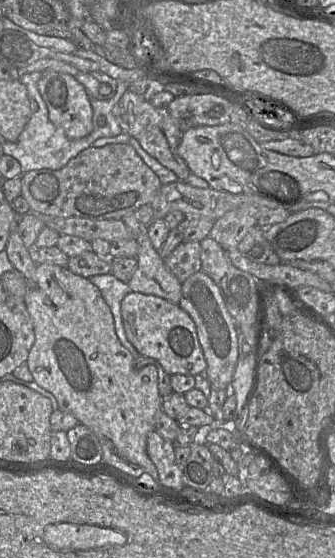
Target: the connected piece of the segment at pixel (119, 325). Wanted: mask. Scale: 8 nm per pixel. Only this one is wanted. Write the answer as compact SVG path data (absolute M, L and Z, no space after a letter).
M111 273L95 275L88 279L100 290L104 301L112 312L115 323L115 331L119 341L130 351L135 359L140 354L126 336L121 315L121 301L128 293L131 292L130 287L127 283L115 278L115 276Z

